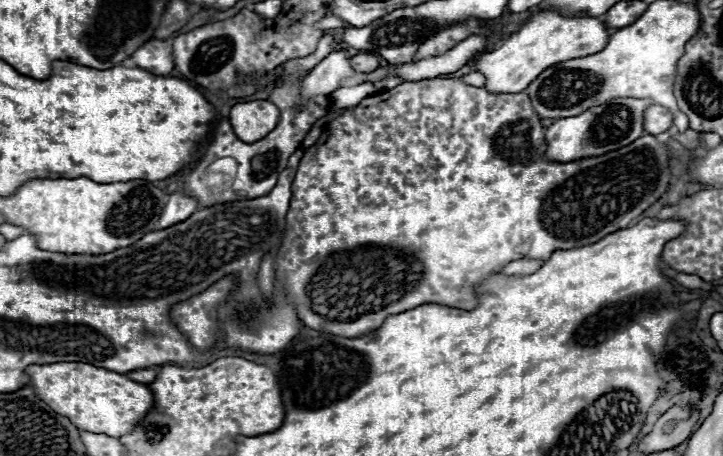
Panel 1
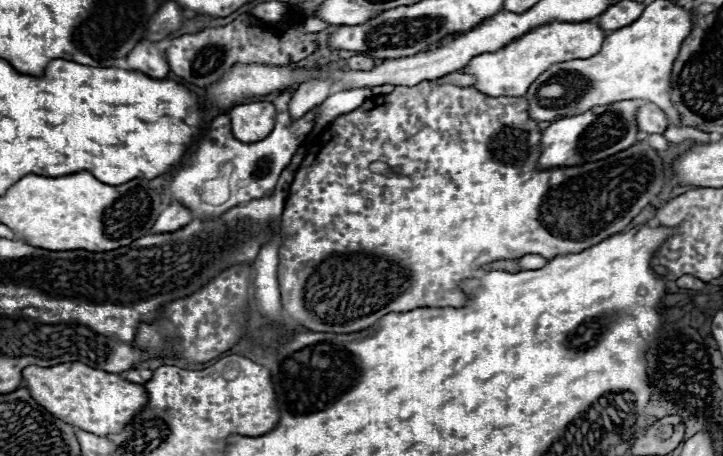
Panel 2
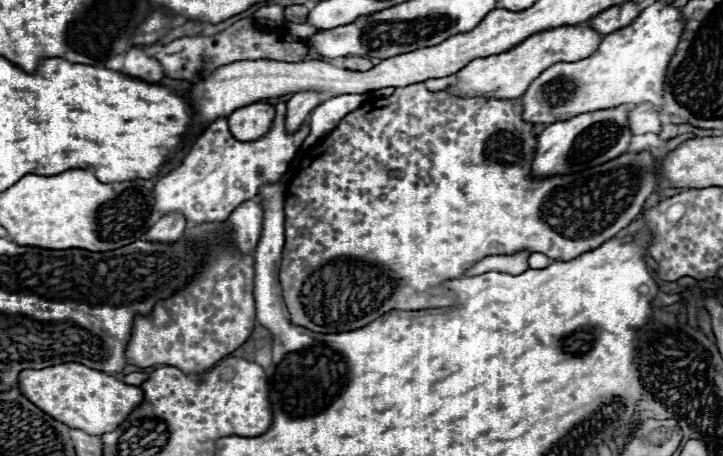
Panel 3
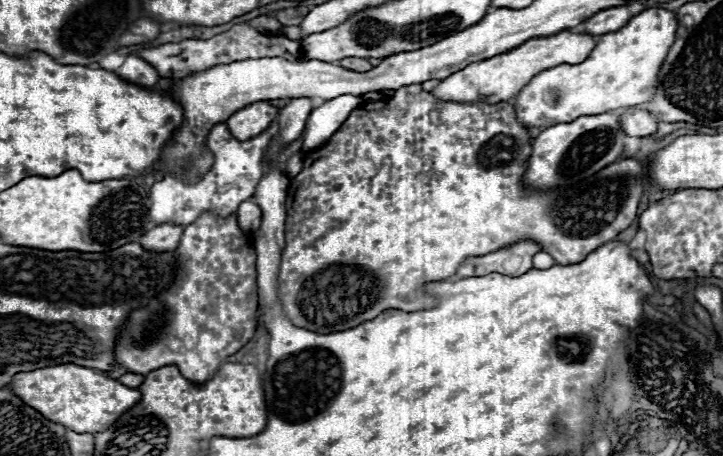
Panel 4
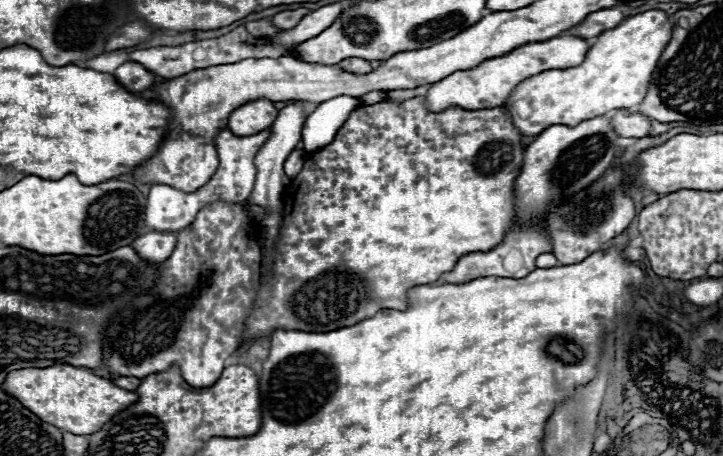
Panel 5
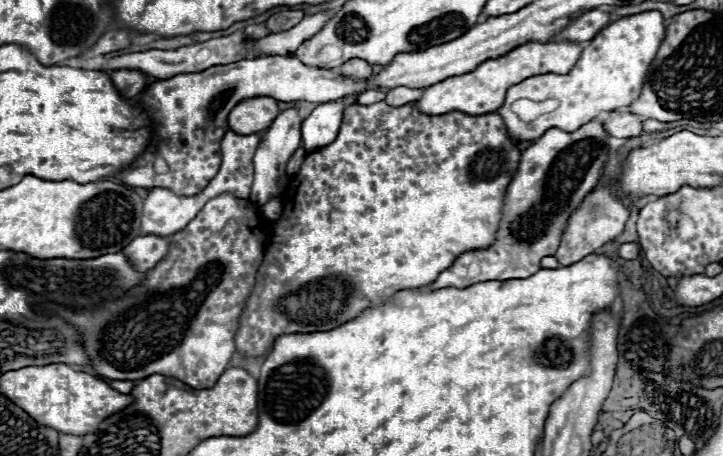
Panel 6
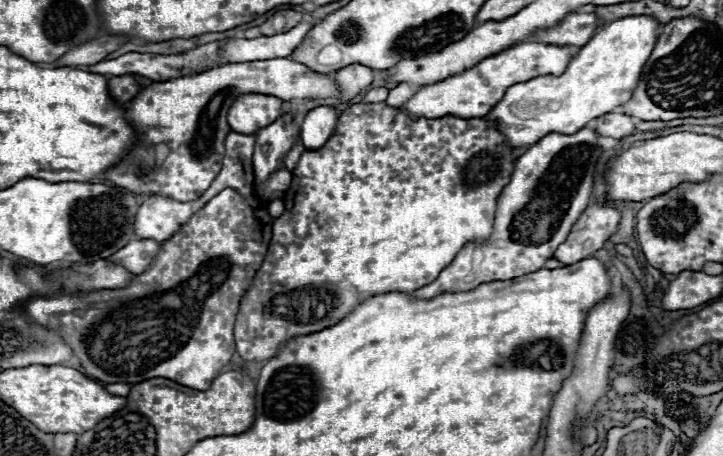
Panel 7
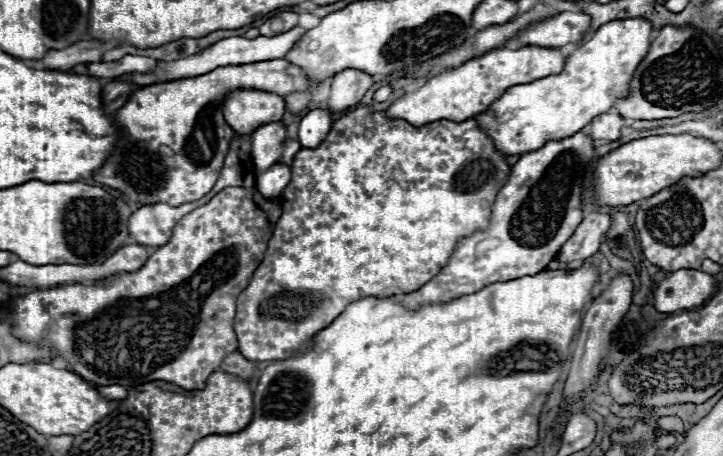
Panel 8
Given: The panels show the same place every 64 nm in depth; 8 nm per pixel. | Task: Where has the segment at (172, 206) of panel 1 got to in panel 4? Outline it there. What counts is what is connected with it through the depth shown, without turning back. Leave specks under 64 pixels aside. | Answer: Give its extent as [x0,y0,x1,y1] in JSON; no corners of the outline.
[138,224,184,252]

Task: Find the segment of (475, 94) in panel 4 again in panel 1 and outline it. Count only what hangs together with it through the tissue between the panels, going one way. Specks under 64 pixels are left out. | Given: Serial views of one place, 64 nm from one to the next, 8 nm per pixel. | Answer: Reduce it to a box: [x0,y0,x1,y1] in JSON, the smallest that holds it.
[474,12,608,94]

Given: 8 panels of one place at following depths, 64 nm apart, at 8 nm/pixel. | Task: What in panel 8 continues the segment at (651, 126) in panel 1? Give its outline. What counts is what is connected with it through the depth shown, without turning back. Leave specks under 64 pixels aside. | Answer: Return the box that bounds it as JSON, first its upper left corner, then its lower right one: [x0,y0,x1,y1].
[584,112,624,140]

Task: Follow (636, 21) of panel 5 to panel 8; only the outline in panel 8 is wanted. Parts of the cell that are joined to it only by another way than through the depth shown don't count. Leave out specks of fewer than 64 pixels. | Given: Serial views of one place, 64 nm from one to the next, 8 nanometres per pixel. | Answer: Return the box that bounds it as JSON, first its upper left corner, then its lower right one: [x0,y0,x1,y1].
[474,18,652,156]

